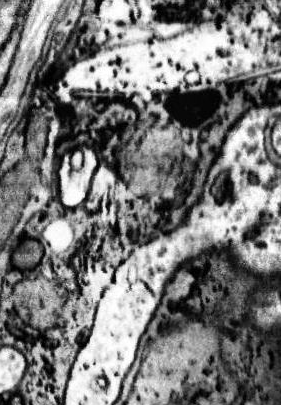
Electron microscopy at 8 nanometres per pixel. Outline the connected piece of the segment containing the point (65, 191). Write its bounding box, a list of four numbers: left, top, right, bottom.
[58,145,98,209]

